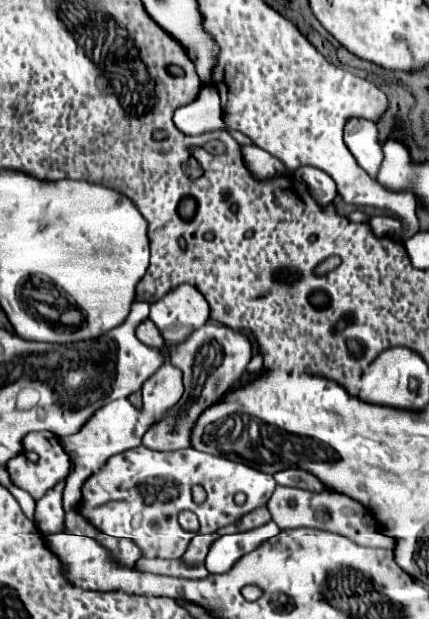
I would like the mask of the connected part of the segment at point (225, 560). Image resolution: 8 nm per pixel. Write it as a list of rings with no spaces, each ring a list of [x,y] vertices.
[[[269,522],[257,530],[251,532],[239,532],[239,534],[229,534],[229,536],[221,536],[219,540],[215,540],[209,548],[207,554],[207,570],[211,574],[225,574],[227,570],[233,568],[233,564],[243,556],[253,552],[255,548],[259,548],[259,544],[263,544],[265,540],[273,538],[279,534],[279,528],[275,522]]]

